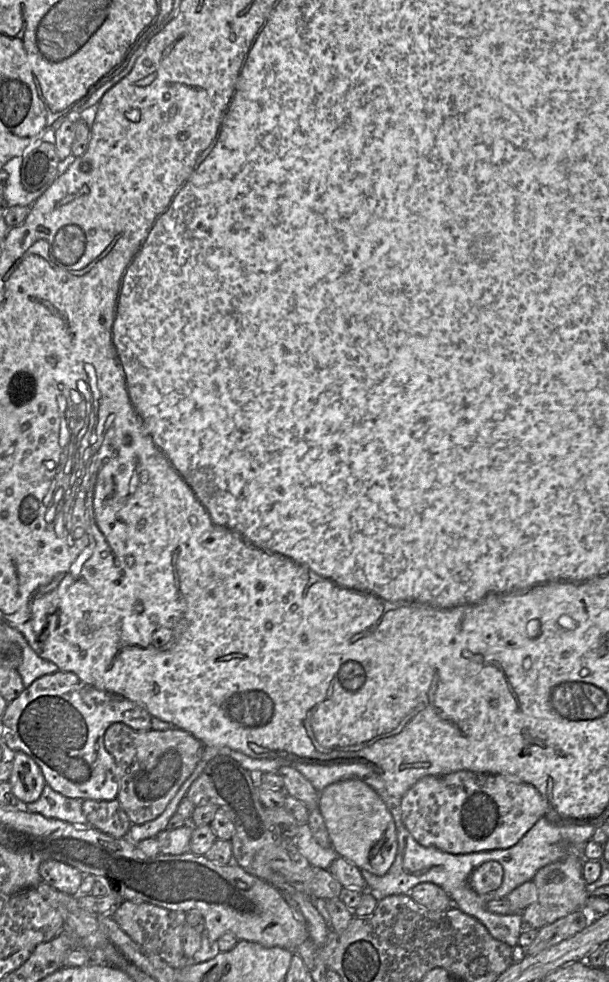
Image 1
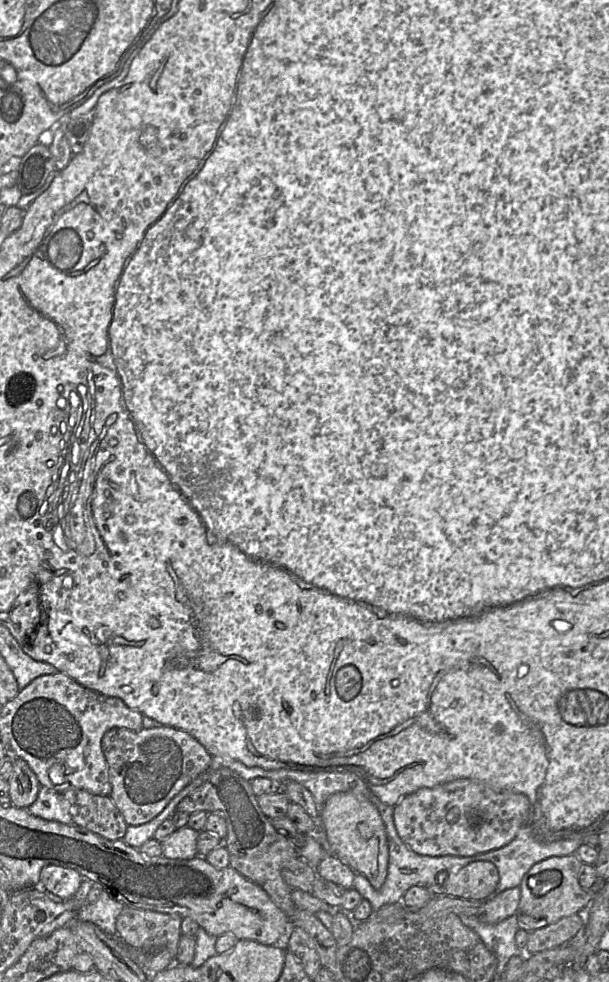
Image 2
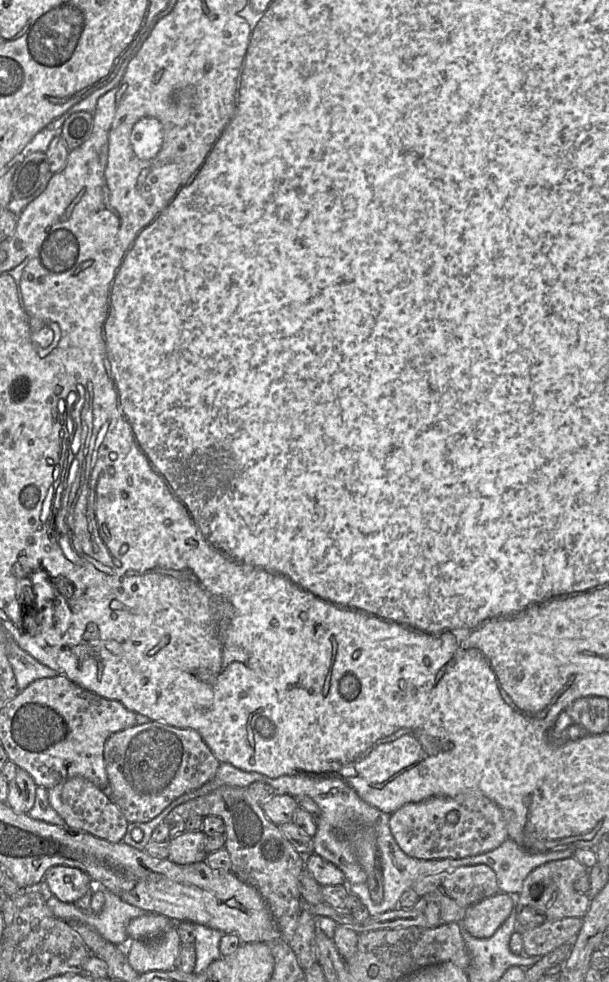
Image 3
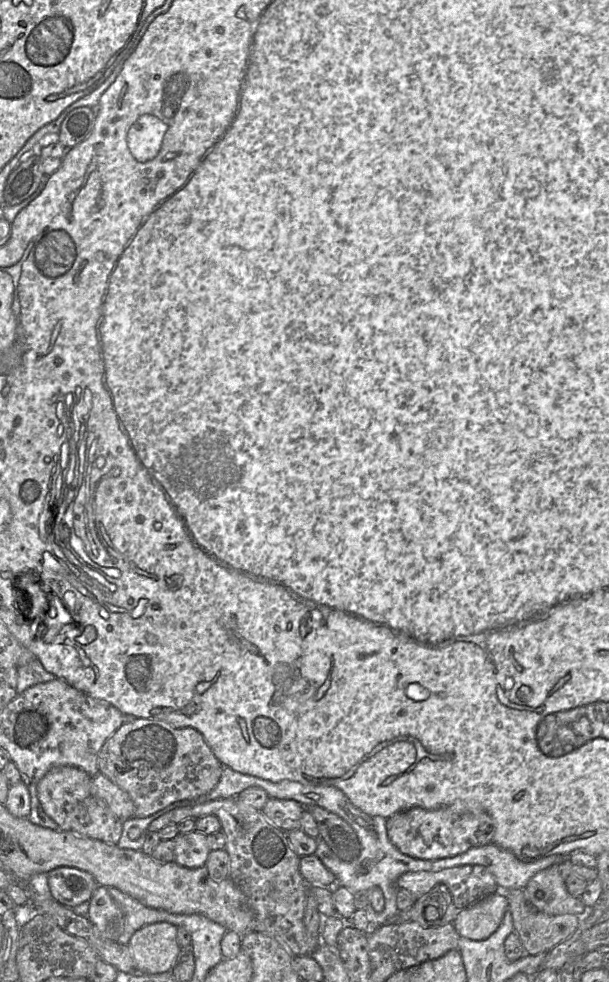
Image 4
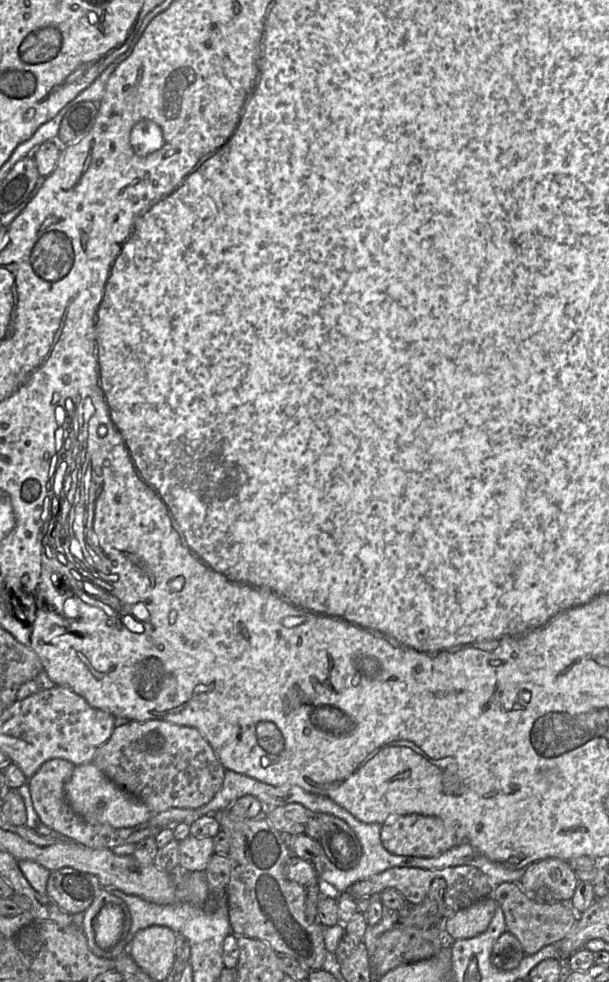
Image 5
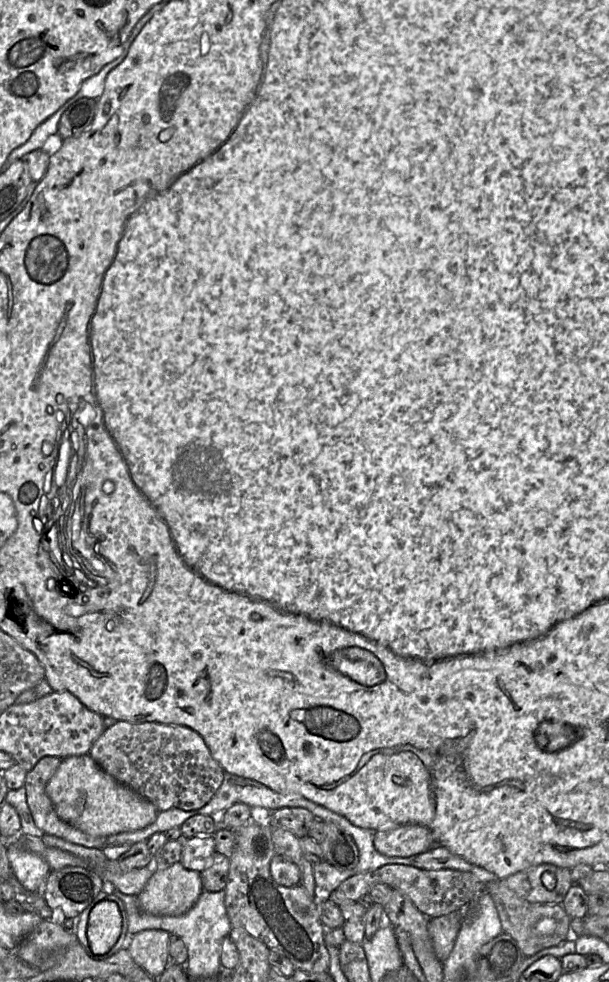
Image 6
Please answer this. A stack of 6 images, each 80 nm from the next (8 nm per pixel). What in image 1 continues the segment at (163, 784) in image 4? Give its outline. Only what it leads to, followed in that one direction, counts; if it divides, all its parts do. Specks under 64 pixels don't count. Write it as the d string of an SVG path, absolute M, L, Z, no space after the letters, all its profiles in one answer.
M115 722L107 728L104 746L117 767L117 800L132 825L152 821L163 813L204 752L204 745L185 730L136 731L122 722Z

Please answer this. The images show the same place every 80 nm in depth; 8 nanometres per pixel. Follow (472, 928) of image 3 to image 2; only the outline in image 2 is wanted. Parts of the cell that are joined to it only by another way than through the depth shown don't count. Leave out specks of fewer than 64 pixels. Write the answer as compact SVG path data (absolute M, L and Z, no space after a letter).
M519 887L511 888L503 892L497 892L485 900L483 912L477 917L484 923L497 924L516 914L518 911L519 902Z

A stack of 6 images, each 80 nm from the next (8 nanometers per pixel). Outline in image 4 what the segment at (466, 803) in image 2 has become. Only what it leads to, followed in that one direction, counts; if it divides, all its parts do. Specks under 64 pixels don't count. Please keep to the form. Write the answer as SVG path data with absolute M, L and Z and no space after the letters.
M479 806L412 807L393 814L386 821L388 837L400 852L426 860L453 857L471 848L488 845L495 834L491 816Z

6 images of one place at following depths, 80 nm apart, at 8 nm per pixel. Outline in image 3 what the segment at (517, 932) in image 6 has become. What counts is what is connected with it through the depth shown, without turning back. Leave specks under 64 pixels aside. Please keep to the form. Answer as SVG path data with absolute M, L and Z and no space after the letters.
M564 917L546 920L531 928L517 924L517 931L522 935L524 954L541 957L565 943L572 942L581 925L580 917Z

